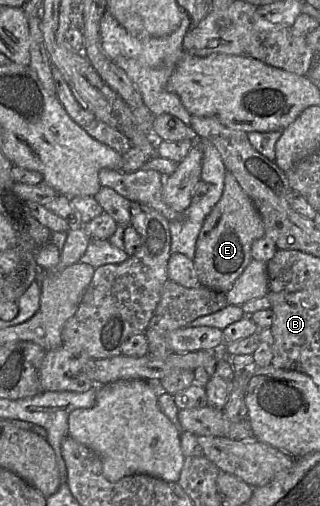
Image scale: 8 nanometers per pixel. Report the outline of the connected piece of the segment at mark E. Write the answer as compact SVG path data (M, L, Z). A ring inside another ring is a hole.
M226 171L222 196L204 220L192 259L201 285L218 292L226 293L230 290L235 280L253 260L253 242L263 236L264 223L260 213L235 177Z

